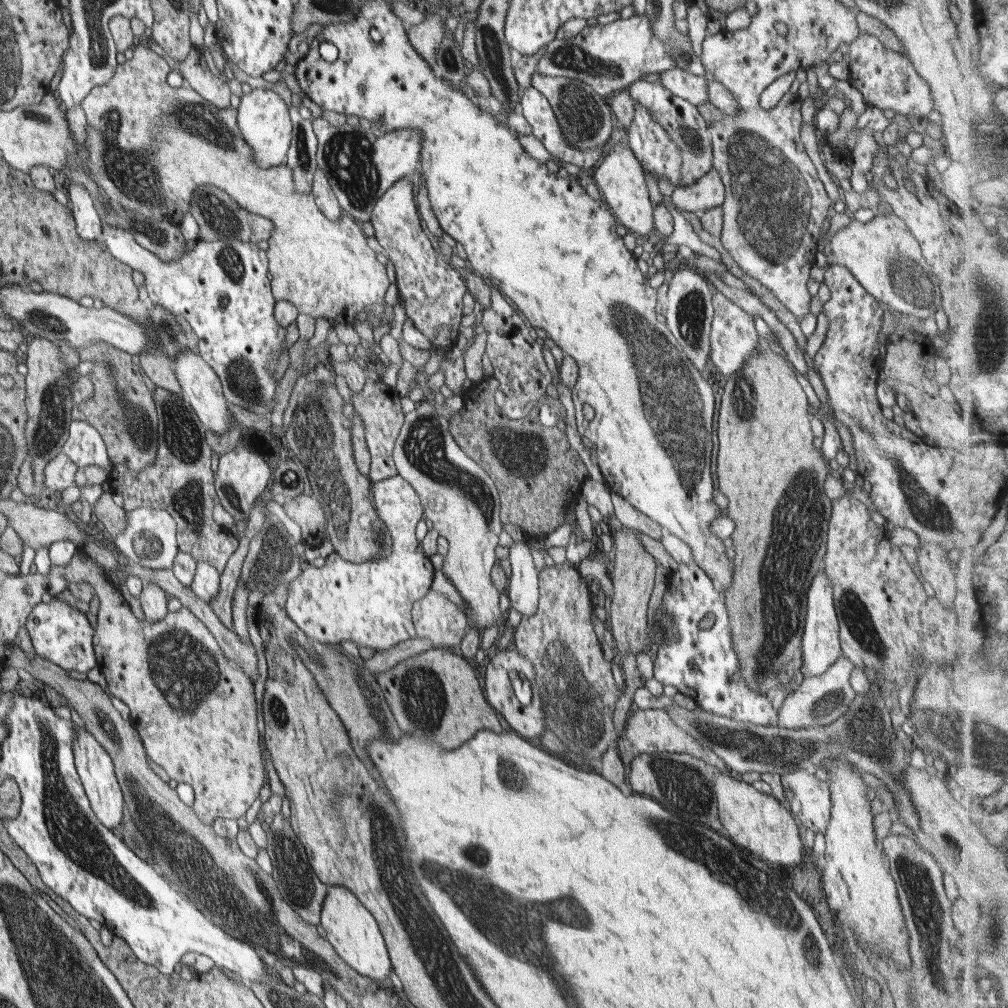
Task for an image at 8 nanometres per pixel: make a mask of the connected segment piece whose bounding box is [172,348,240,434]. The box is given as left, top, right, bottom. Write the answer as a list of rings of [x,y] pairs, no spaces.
[[[186,349],[185,351],[180,351],[175,357],[173,368],[174,374],[178,379],[179,385],[181,386],[182,399],[193,408],[193,412],[197,414],[197,417],[201,420],[202,424],[208,426],[212,432],[220,434],[220,432],[226,432],[234,423],[240,424],[233,414],[228,410],[229,403],[225,399],[223,393],[223,386],[221,385],[220,379],[215,371],[208,366],[198,352],[195,354],[192,349]]]

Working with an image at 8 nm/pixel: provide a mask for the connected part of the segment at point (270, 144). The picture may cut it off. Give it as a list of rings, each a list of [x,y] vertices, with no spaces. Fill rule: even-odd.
[[[256,88],[250,94],[243,94],[236,109],[236,122],[244,142],[252,148],[252,162],[262,168],[280,166],[287,163],[292,141],[292,122],[286,102],[273,92]]]

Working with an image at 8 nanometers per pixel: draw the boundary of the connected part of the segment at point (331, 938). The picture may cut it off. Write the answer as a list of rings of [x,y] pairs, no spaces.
[[[328,886],[321,910],[321,925],[327,934],[328,942],[335,948],[338,956],[359,974],[371,978],[373,982],[389,979],[393,971],[385,940],[376,919],[369,910],[343,886]]]

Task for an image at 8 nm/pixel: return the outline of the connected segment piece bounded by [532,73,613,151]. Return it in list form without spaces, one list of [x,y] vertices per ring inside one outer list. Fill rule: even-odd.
[[[534,73],[532,87],[540,92],[548,102],[558,119],[560,128],[566,136],[566,141],[575,149],[588,151],[594,147],[602,147],[612,134],[612,112],[609,100],[596,94],[583,81],[563,77],[548,77]]]

